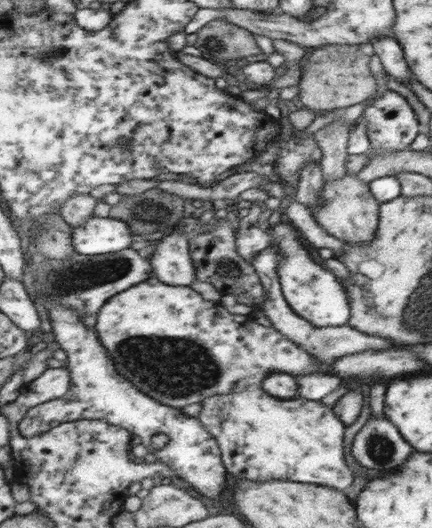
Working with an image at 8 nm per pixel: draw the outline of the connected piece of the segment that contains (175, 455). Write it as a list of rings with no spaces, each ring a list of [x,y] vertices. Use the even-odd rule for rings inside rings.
[[[52,303],[48,312],[55,340],[67,354],[66,367],[71,372],[72,386],[62,399],[34,407],[20,423],[19,429],[23,435],[36,437],[64,423],[82,419],[106,420],[138,436],[148,451],[158,455],[159,463],[163,461],[163,464],[172,467],[179,480],[185,480],[207,498],[216,501],[222,499],[222,493],[228,487],[228,472],[222,458],[223,453],[219,441],[204,428],[198,417],[187,417],[180,409],[160,403],[151,395],[140,391],[127,376],[118,373],[115,360],[98,341],[96,331],[84,326],[84,315],[76,311],[75,307]],[[158,434],[166,435],[168,442],[163,448],[156,450],[152,447],[152,437]]]

